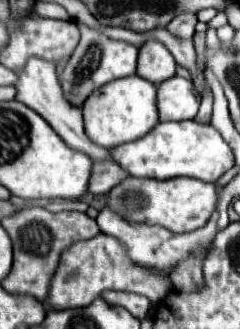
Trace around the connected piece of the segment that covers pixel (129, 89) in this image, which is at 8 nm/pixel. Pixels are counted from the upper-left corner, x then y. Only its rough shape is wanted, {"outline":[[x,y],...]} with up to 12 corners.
{"outline":[[111,80],[83,102],[89,140],[107,150],[159,122],[157,88]]}

